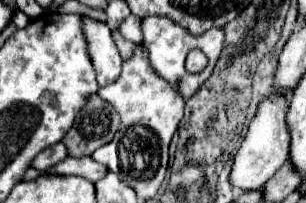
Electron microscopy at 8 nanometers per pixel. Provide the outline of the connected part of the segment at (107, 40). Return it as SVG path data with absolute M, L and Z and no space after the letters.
M86 17L84 19L84 35L88 39L90 59L96 69L98 85L100 87L110 85L112 81L116 81L116 77L120 77L120 69L122 69L122 59L118 55L118 49L114 45L110 29L106 27L106 23Z

